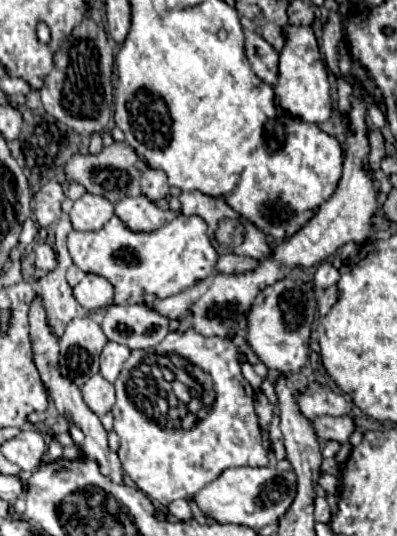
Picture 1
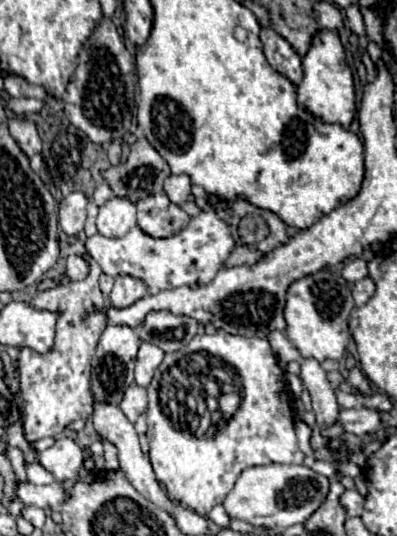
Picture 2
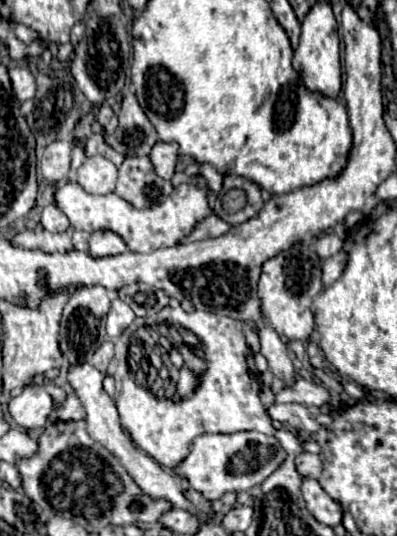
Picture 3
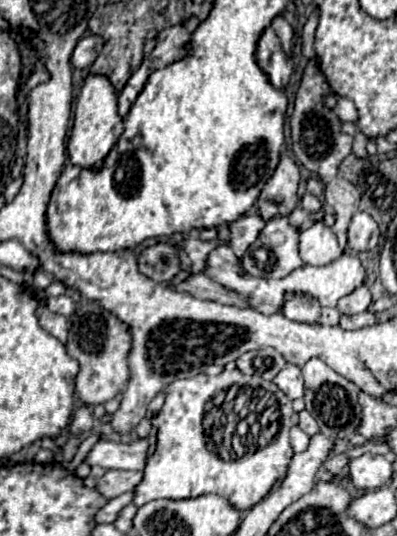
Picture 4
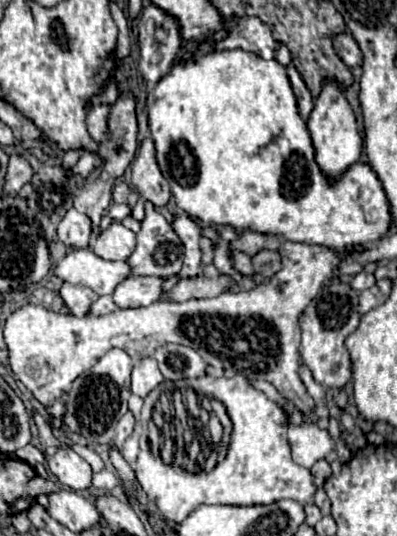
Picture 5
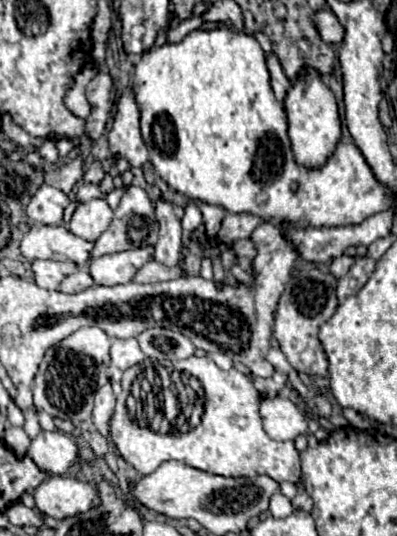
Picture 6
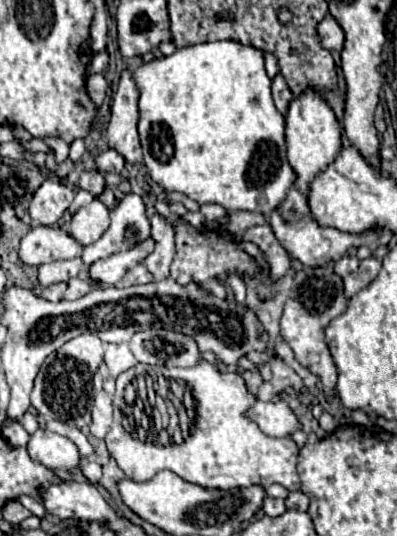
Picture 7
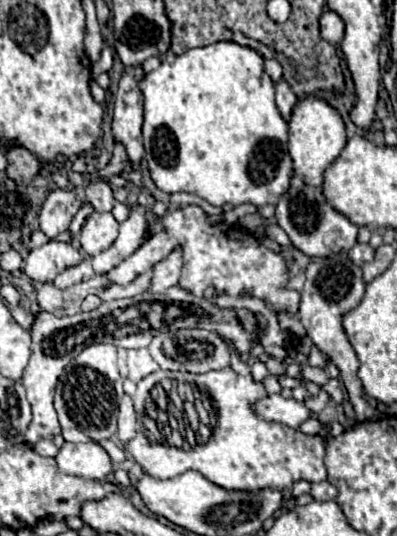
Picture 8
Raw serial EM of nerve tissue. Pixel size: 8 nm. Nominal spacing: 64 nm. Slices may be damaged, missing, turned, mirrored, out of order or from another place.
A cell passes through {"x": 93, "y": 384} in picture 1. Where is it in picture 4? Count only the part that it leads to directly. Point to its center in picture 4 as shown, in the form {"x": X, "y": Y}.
{"x": 307, "y": 424}

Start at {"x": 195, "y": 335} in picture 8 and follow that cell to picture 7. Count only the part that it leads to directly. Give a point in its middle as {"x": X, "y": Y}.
{"x": 151, "y": 347}

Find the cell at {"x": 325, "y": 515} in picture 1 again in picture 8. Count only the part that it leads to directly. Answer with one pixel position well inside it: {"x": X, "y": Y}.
{"x": 325, "y": 491}

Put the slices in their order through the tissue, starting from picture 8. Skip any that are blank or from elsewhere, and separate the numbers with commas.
8, 7, 6, 5, 4, 3, 2, 1

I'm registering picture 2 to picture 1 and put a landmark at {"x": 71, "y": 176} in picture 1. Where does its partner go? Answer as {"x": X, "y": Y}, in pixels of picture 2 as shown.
{"x": 94, "y": 182}

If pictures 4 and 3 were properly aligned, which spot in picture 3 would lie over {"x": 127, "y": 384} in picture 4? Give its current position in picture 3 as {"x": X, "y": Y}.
{"x": 272, "y": 323}

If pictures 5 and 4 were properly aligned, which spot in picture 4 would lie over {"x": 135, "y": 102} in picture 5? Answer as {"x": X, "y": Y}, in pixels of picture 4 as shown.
{"x": 295, "y": 109}

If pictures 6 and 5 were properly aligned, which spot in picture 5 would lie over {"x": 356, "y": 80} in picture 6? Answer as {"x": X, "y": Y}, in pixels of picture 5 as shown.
{"x": 378, "y": 106}

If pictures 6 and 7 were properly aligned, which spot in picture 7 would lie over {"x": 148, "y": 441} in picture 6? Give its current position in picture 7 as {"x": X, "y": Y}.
{"x": 146, "y": 451}

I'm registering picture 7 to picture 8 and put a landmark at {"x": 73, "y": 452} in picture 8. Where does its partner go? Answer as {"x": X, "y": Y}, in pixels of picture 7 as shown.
{"x": 47, "y": 442}

